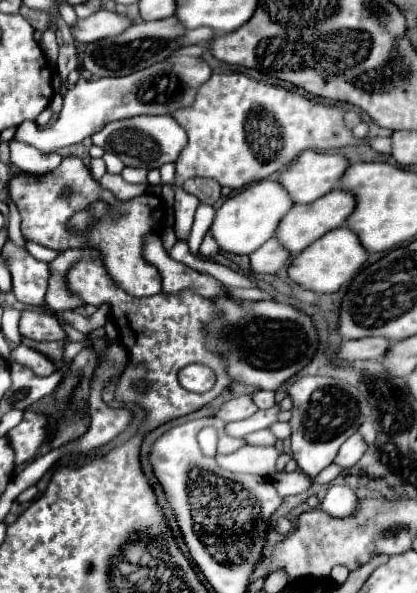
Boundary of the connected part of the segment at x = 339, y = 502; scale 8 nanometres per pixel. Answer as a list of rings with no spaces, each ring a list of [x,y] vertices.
[[[330,486],[318,508],[334,518],[350,518],[358,508],[358,498],[348,486]]]

